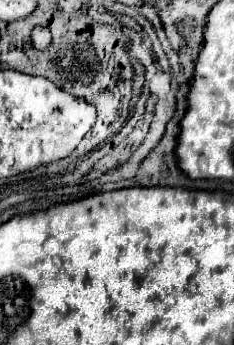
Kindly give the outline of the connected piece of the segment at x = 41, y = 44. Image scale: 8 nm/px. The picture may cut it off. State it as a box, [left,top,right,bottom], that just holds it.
[32,28,52,50]

